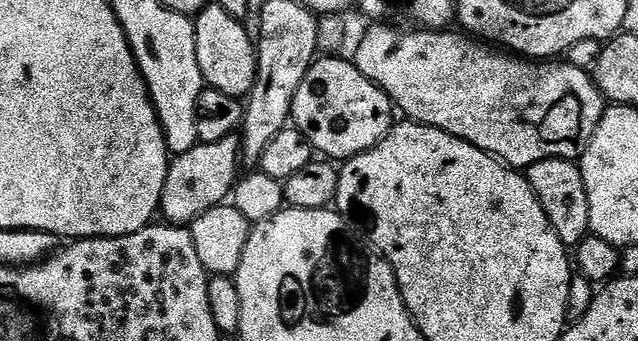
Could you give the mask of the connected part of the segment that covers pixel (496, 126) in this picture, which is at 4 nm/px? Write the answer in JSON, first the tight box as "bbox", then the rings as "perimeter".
{"bbox":[352,23,608,170],"perimeter":[[[374,23],[369,26],[371,29],[362,37],[353,54],[352,60],[357,69],[360,70],[367,79],[380,86],[387,93],[391,102],[399,110],[406,112],[405,116],[411,121],[418,122],[419,125],[435,125],[437,129],[448,131],[453,137],[464,139],[472,143],[477,149],[483,149],[491,157],[498,158],[499,161],[519,170],[529,169],[532,163],[540,163],[540,159],[564,159],[565,161],[577,162],[581,158],[582,152],[588,147],[592,135],[596,135],[596,127],[600,123],[602,114],[606,112],[608,105],[604,100],[602,92],[598,90],[598,84],[594,82],[593,76],[585,69],[577,69],[569,63],[554,65],[558,63],[535,63],[530,59],[519,59],[514,55],[502,55],[497,57],[485,44],[463,35],[461,32],[450,33],[451,31],[429,31],[427,29],[415,28],[414,33],[405,33],[402,27],[391,27],[386,23]]]}

